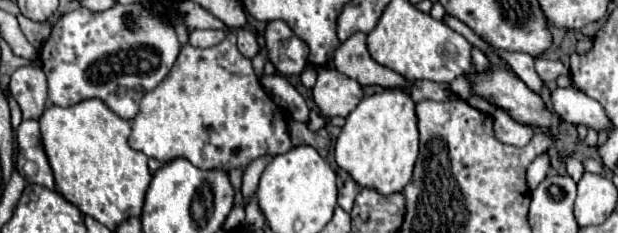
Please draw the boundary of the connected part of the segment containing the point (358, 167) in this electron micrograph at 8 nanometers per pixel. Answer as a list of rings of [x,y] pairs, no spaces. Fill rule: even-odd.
[[[403,90],[365,96],[347,116],[335,144],[335,160],[361,188],[371,188],[383,196],[401,192],[411,180],[419,152],[419,132],[415,102]]]

